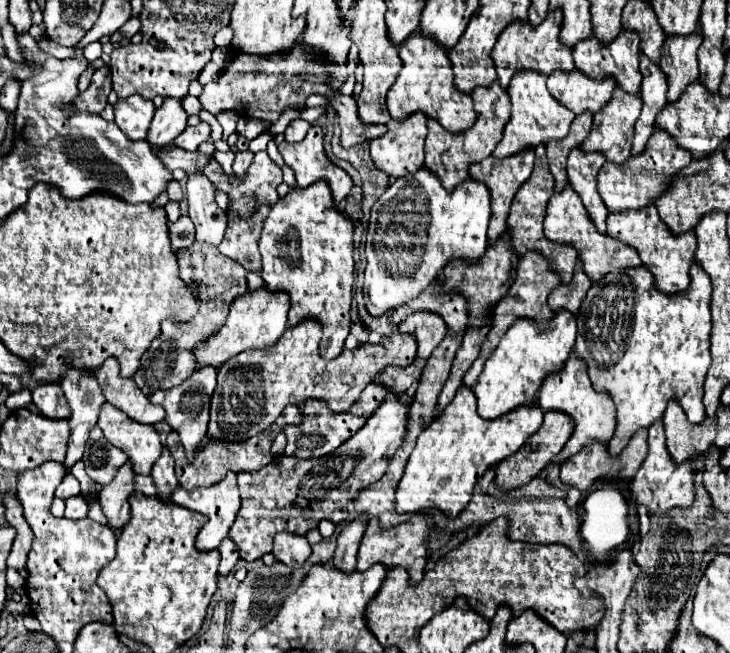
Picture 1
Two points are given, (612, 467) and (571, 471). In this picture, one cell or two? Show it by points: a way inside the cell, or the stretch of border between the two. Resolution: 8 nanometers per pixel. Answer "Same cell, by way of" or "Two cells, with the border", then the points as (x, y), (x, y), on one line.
Same cell, by way of (591, 473)

